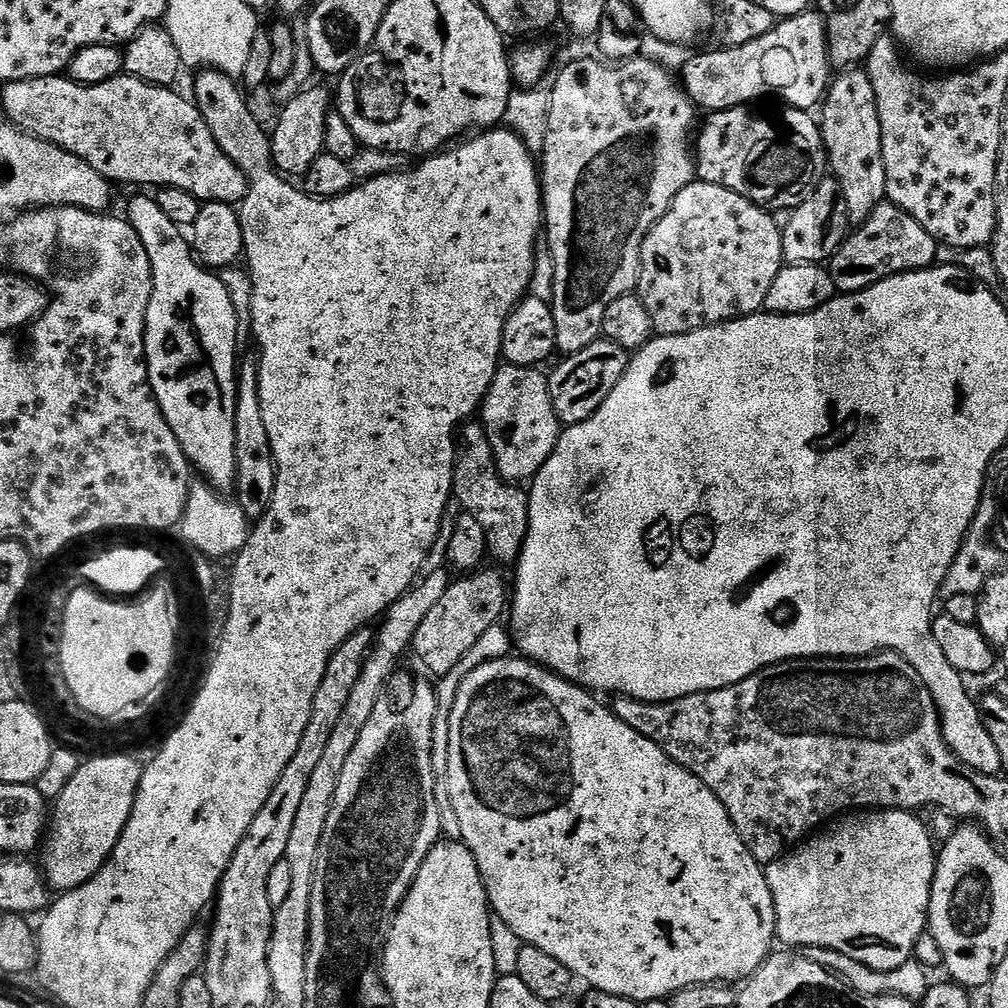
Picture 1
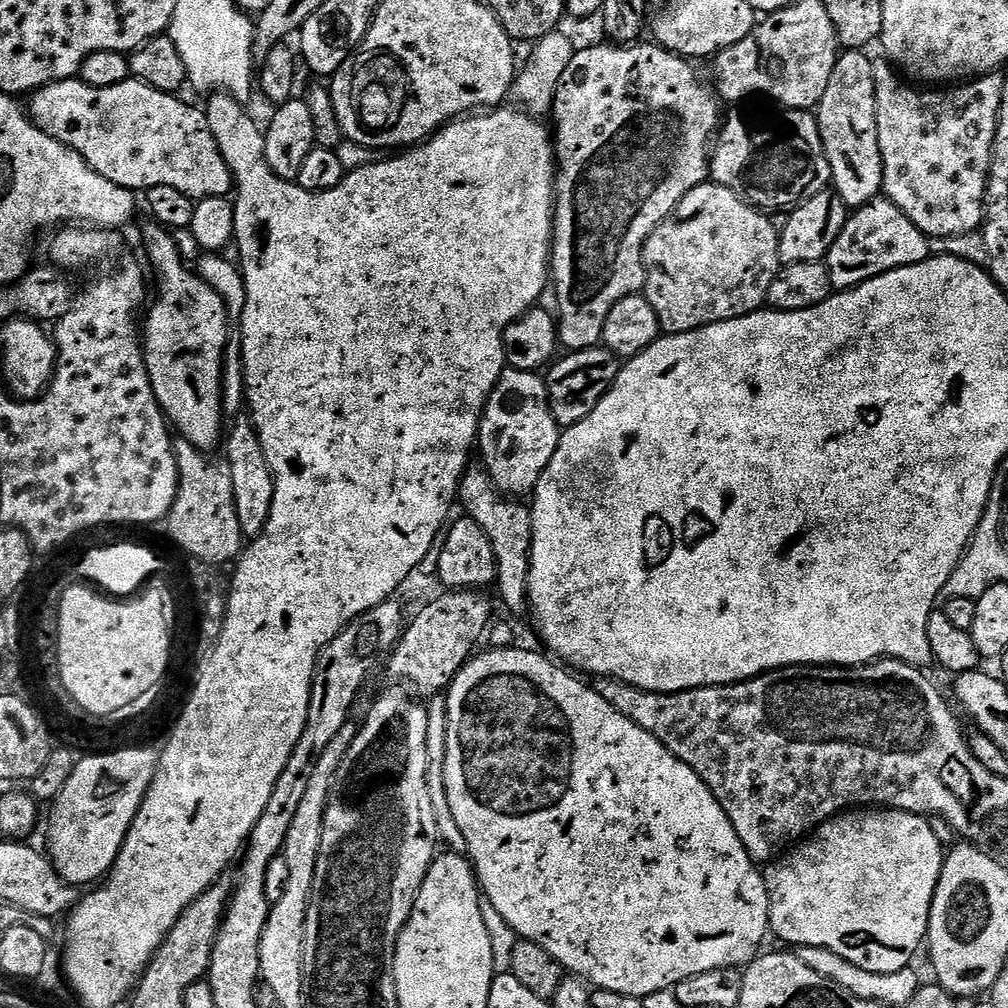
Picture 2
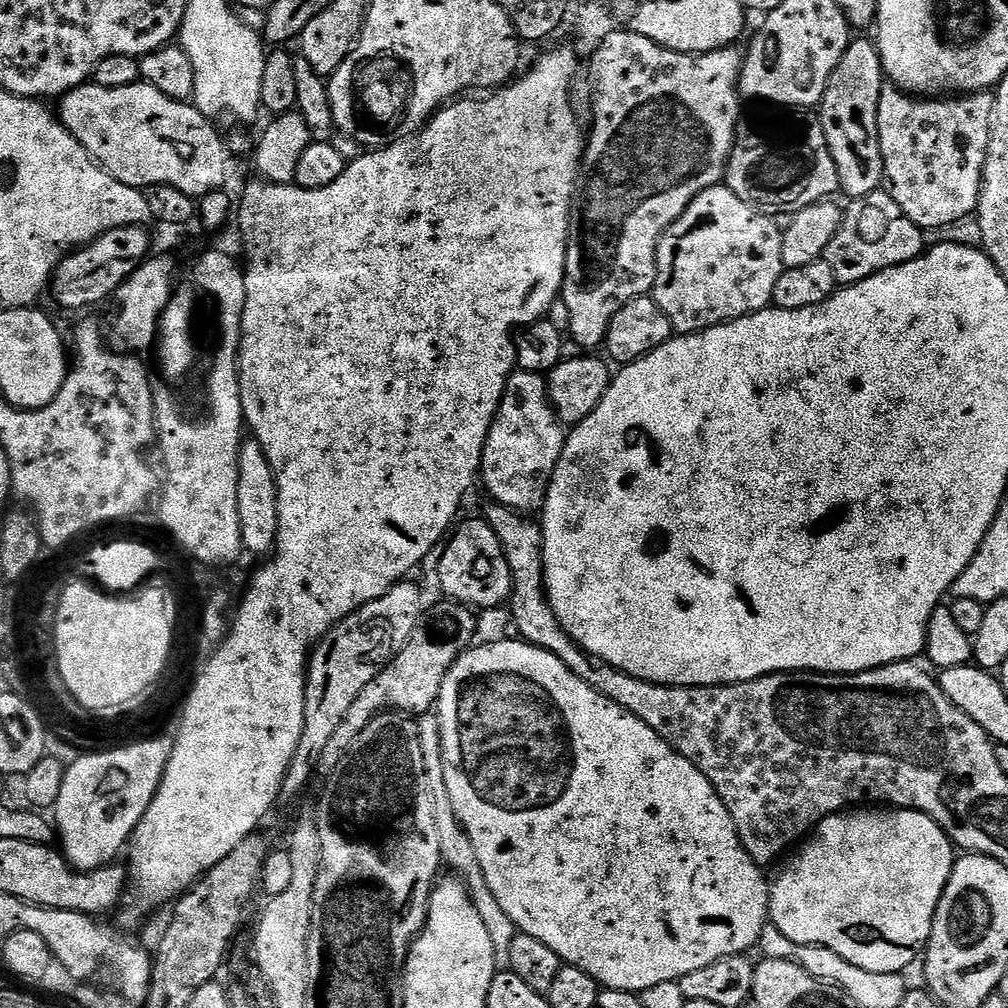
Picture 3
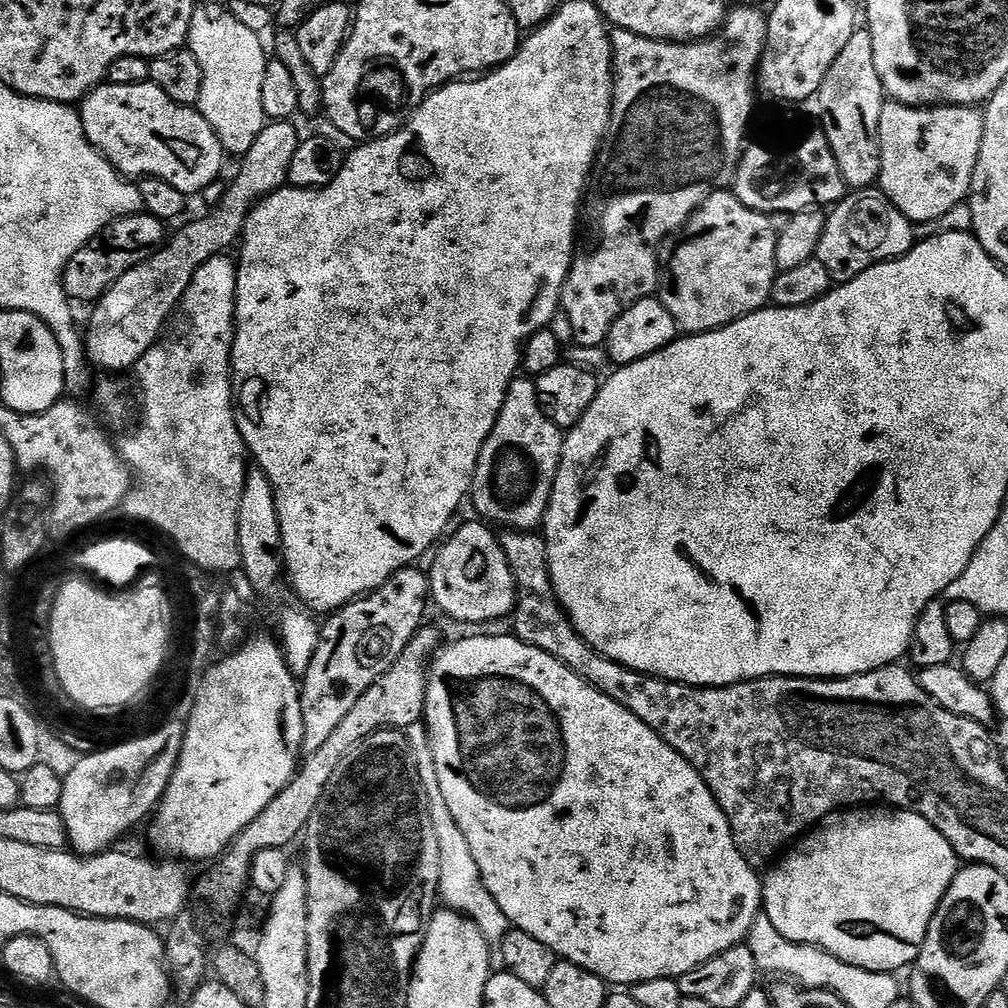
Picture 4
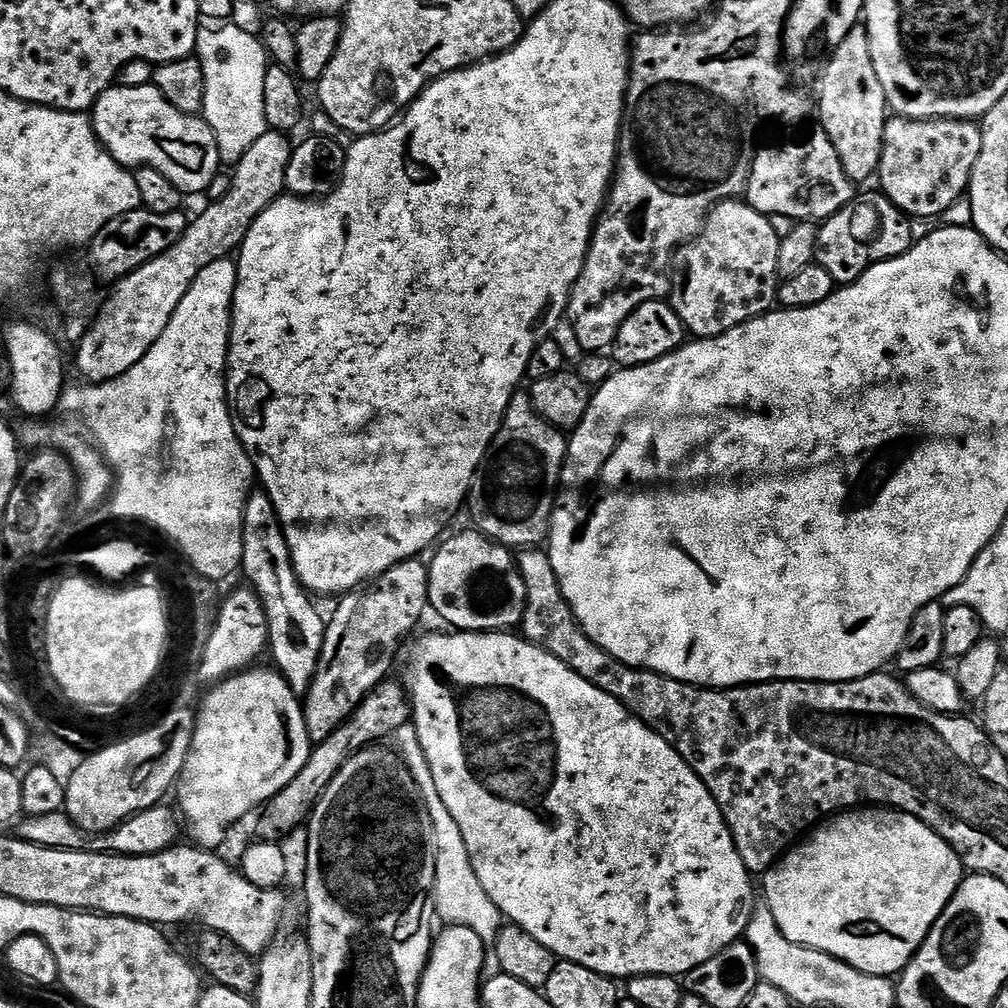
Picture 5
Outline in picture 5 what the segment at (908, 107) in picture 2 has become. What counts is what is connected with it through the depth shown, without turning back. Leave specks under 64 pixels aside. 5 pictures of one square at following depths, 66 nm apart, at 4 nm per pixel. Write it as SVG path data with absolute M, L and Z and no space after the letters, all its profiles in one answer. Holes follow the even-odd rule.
M893 115L886 122L884 127L884 145L882 146L882 158L880 159L880 170L878 173L879 191L888 197L890 202L894 202L894 206L898 206L904 211L904 215L909 218L917 218L928 220L931 218L939 218L942 210L950 210L950 206L954 206L954 202L958 202L968 191L968 183L972 177L974 170L974 162L978 162L978 154L982 150L982 134L980 133L981 125L970 120L907 120L904 116Z

